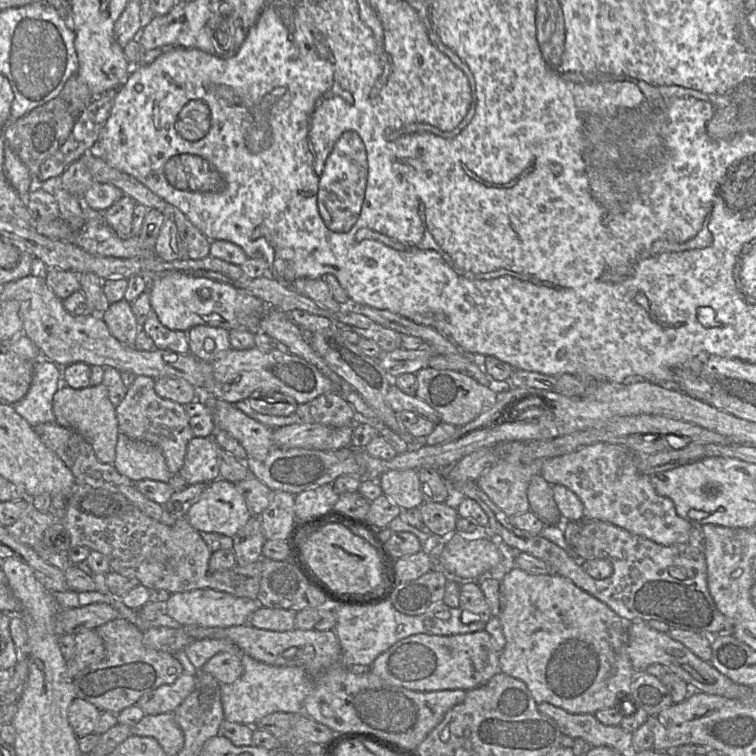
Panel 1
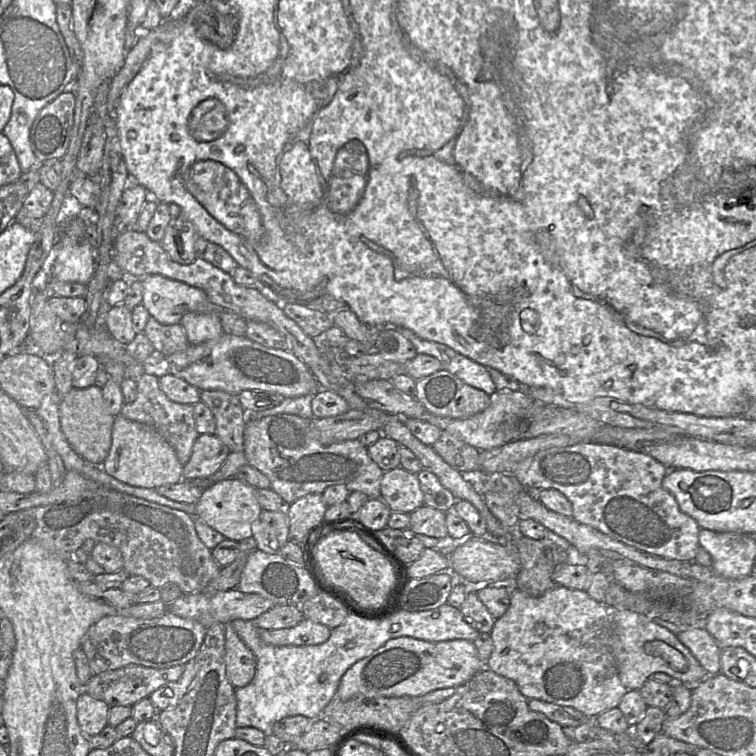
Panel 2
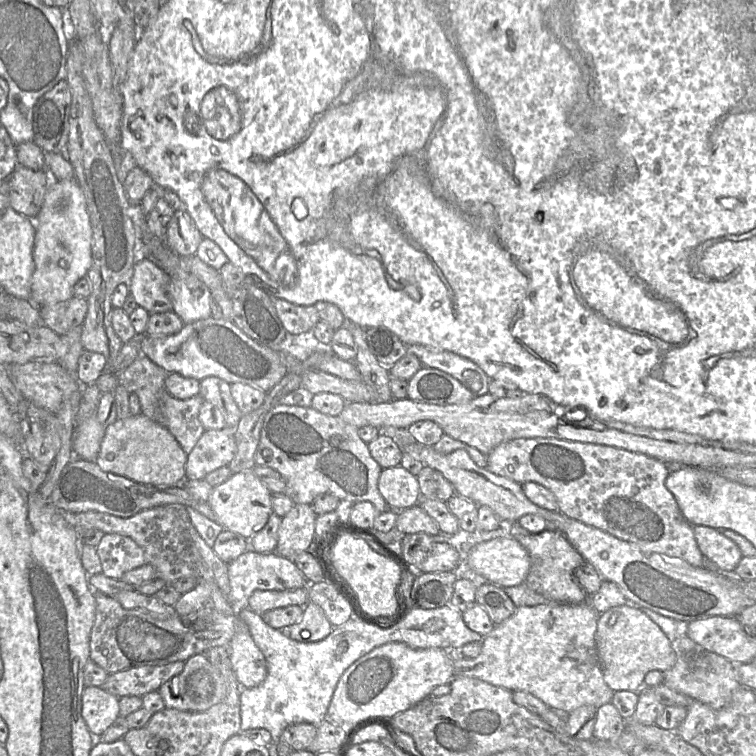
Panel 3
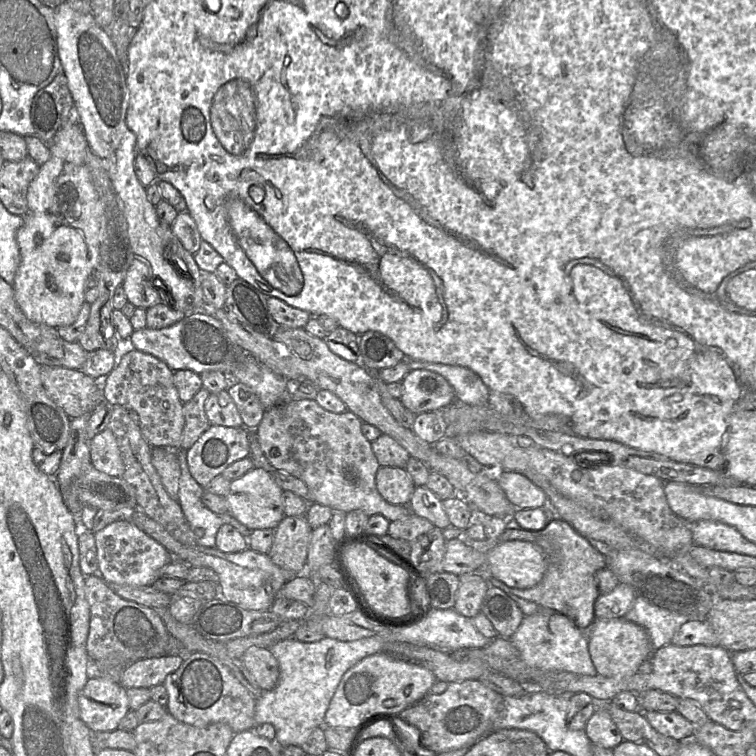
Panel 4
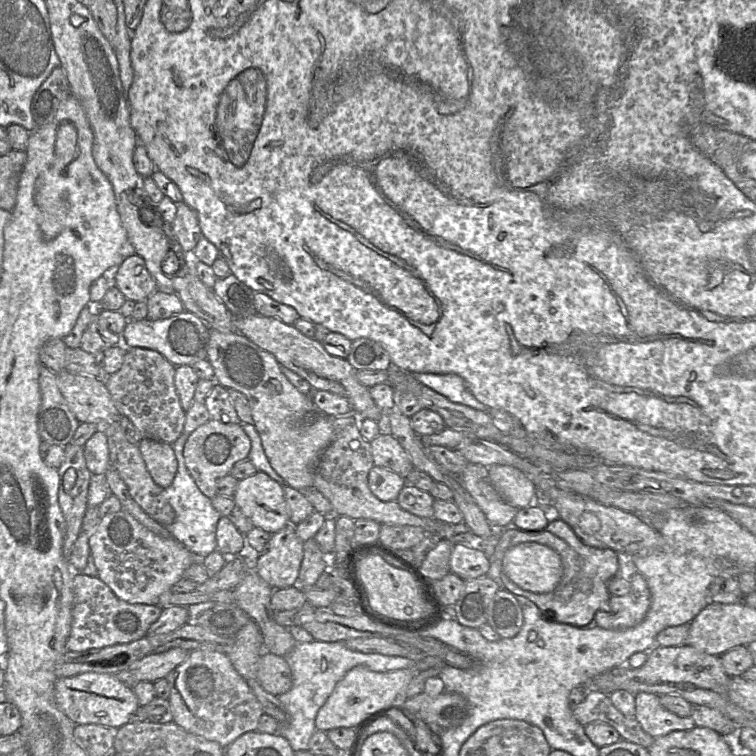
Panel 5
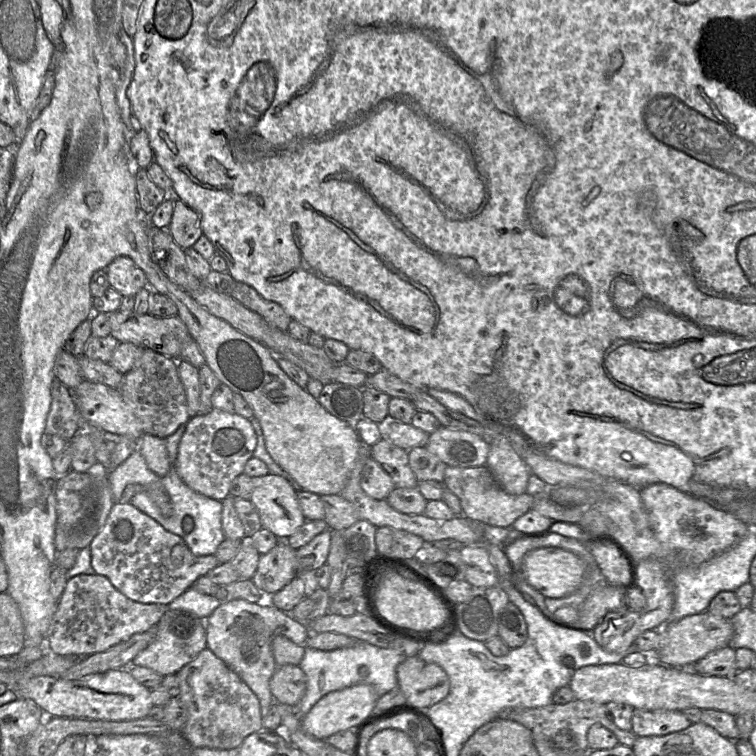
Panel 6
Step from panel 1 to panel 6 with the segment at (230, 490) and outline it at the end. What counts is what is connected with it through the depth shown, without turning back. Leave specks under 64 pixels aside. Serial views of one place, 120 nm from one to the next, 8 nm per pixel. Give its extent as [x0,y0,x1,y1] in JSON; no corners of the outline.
[250,474,306,540]

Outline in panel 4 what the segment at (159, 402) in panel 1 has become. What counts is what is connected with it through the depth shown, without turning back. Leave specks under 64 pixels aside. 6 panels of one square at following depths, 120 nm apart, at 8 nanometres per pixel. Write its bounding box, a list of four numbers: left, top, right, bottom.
[177,387,211,462]

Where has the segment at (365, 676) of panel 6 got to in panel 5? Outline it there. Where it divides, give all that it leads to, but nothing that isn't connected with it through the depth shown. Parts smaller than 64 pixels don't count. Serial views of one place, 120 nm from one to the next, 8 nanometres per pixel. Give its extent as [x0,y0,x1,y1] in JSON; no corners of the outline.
[277,640,418,751]

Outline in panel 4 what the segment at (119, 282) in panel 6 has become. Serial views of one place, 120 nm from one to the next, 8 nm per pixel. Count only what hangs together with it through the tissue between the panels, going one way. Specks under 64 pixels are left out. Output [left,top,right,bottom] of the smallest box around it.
[122,257,161,309]

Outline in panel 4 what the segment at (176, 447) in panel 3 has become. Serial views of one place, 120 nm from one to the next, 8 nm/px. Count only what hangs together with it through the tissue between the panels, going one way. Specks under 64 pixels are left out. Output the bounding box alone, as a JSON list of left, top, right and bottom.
[90,428,125,478]

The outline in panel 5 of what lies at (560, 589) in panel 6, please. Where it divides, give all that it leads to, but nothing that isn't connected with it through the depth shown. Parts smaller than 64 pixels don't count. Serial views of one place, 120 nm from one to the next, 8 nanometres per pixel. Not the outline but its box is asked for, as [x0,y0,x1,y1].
[502,542,563,593]

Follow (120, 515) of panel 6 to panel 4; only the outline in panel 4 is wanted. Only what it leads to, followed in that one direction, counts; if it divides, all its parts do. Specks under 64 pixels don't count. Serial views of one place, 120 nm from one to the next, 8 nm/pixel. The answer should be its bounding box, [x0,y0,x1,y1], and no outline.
[94,518,175,586]

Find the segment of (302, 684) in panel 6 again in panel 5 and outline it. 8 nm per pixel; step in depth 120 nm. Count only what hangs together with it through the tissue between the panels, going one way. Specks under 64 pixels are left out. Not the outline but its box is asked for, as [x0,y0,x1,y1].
[257,651,292,695]

